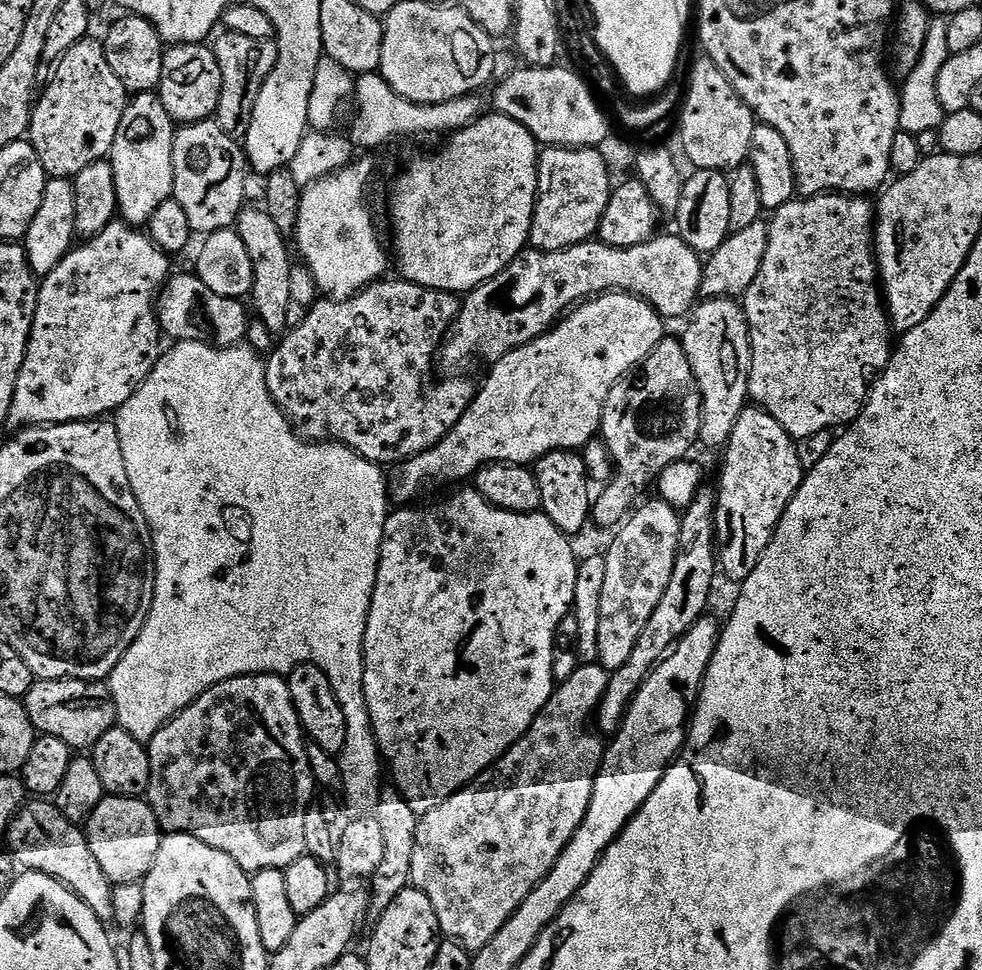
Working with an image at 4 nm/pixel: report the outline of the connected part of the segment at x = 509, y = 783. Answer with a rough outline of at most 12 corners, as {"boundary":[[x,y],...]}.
{"boundary":[[610,673],[419,817],[411,887],[486,947],[586,818]]}

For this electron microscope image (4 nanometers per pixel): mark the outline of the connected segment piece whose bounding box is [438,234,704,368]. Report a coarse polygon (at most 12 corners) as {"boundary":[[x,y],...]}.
{"boundary":[[679,235],[521,252],[463,297],[438,353],[501,360],[605,292],[698,303]]}

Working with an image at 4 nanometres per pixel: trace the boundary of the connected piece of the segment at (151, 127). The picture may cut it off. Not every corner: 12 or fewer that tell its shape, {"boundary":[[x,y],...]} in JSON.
{"boundary":[[131,97],[110,163],[119,219],[173,199],[174,121]]}

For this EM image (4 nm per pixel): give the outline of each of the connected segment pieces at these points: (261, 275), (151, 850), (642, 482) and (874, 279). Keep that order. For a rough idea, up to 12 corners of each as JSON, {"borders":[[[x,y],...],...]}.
{"borders":[[[260,206],[234,228],[254,268],[251,311],[270,331],[289,327],[293,253]],[[105,795],[86,835],[113,885],[138,884],[162,829],[147,799]],[[665,338],[606,398],[616,477],[591,519],[624,523],[636,495],[697,447],[700,387]],[[863,196],[793,198],[742,297],[751,403],[797,442],[894,351]]]}

